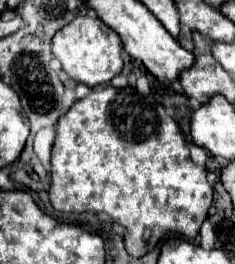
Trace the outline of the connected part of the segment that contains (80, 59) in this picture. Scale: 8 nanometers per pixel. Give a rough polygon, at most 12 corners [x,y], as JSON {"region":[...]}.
{"region":[[76,16],[52,54],[76,82],[98,86],[122,72],[120,36]]}

